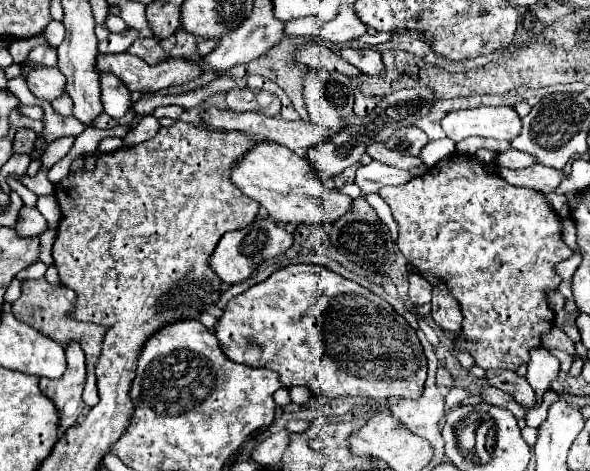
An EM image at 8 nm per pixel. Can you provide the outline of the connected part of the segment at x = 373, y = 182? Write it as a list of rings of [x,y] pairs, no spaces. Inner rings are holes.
[[[372,160],[370,164],[360,166],[356,170],[355,183],[362,190],[362,194],[372,194],[372,192],[378,192],[382,186],[404,184],[414,176],[422,176],[424,172],[426,172],[426,166],[420,166],[412,172],[408,172],[408,170],[398,170],[394,166]]]

